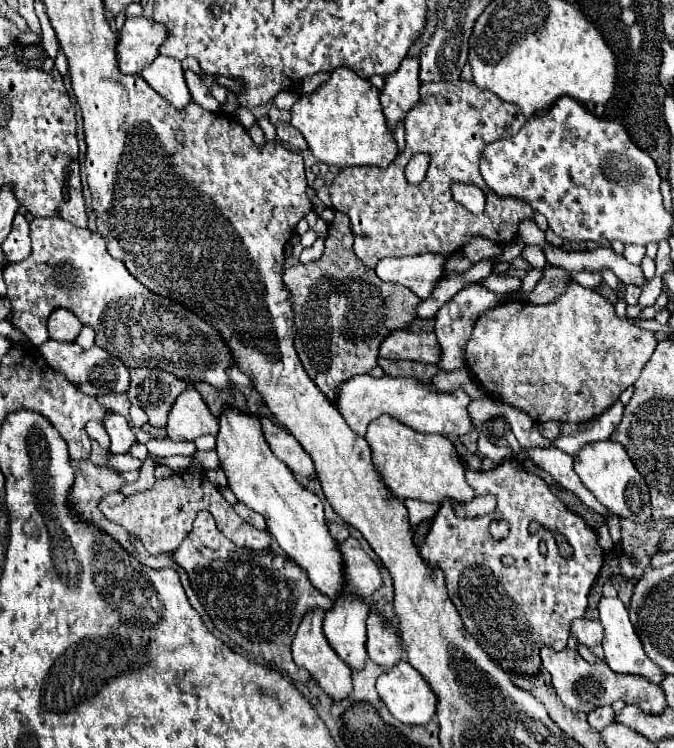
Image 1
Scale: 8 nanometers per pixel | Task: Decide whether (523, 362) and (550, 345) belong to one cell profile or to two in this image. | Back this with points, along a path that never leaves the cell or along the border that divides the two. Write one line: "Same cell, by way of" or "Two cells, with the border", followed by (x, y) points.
Same cell, by way of (536, 355)

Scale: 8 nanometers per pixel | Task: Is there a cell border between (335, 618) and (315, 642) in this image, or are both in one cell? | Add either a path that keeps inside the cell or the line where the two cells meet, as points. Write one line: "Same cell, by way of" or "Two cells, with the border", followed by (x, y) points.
Two cells, with the border (325, 612), (323, 620), (324, 635), (332, 649), (340, 656), (340, 659), (353, 670)

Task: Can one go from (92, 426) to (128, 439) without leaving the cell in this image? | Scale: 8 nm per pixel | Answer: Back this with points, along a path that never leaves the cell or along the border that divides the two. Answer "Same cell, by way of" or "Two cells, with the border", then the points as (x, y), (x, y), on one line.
Two cells, with the border (103, 422), (104, 427), (106, 428), (106, 431), (108, 432), (108, 435), (111, 439), (111, 445), (109, 450)

